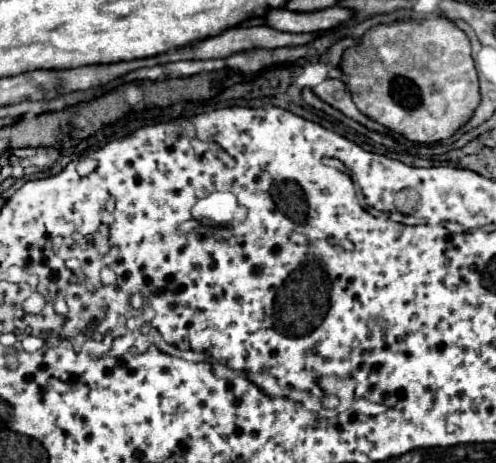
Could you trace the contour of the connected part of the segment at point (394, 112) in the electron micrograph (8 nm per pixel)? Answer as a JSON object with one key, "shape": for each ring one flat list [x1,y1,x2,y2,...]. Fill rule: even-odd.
{"shape":[[446,18,374,26,358,46,344,52,340,70,348,76,358,110,410,142,448,140,480,104,470,40]]}

